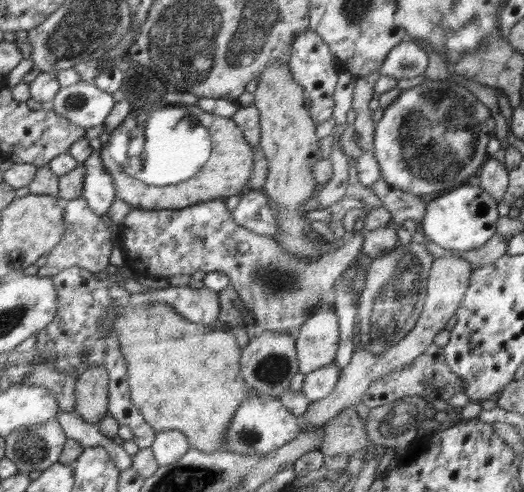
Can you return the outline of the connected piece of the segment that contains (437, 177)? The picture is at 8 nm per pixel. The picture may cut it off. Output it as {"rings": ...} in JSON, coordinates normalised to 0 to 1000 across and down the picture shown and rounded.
{"rings":[[[815,161],[800,173],[769,183],[731,226],[712,276],[714,321],[721,327],[727,362],[779,392],[809,402],[828,400],[885,376],[897,358],[912,354],[931,325],[929,293],[941,278],[945,248],[939,232],[885,173],[866,163]]]}

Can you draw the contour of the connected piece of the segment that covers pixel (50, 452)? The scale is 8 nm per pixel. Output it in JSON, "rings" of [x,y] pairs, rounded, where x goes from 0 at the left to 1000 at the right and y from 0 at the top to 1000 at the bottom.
{"rings":[[[105,852],[80,858],[74,864],[59,864],[27,874],[11,888],[10,929],[17,931],[32,949],[38,961],[80,959],[115,937],[116,921],[122,919],[122,907],[130,902],[124,874]]]}

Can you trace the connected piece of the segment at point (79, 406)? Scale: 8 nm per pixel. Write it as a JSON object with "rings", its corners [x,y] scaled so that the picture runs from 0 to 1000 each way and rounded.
{"rings":[[[181,742],[168,748],[149,766],[145,776],[143,837],[168,862],[185,864],[208,837],[208,752],[198,744]]]}

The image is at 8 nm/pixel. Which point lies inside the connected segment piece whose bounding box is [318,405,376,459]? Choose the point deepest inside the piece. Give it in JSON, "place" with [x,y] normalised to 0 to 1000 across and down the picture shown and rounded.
{"place":[660,880]}

